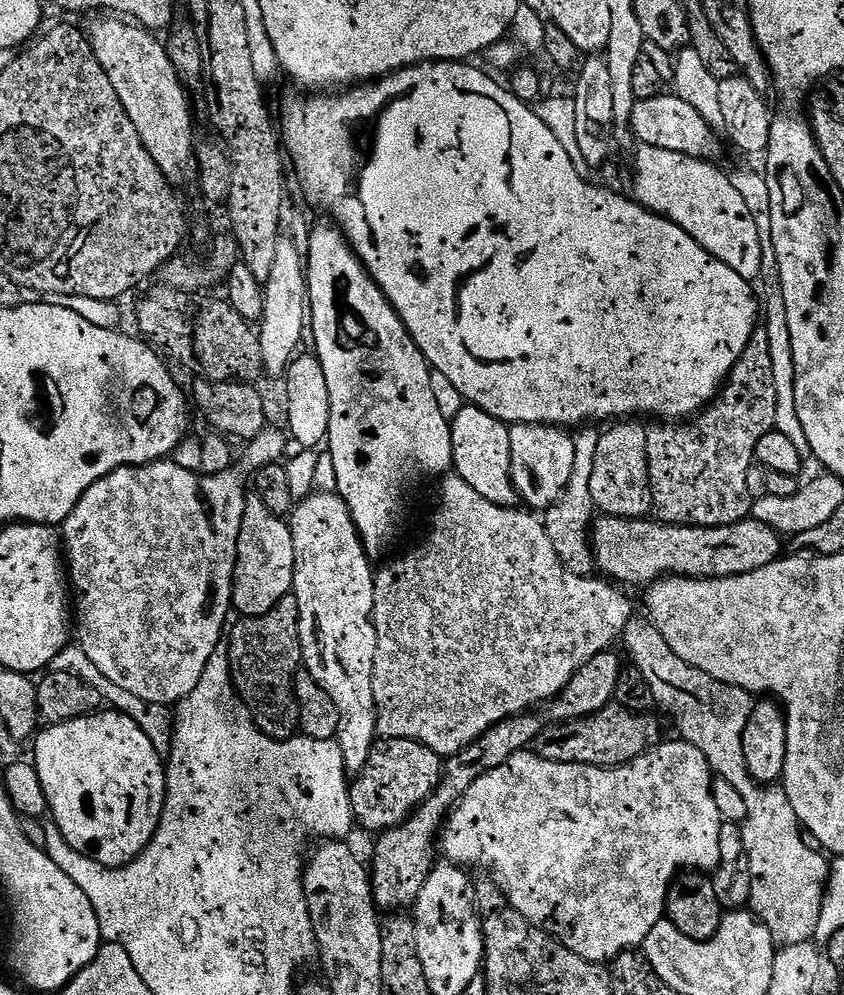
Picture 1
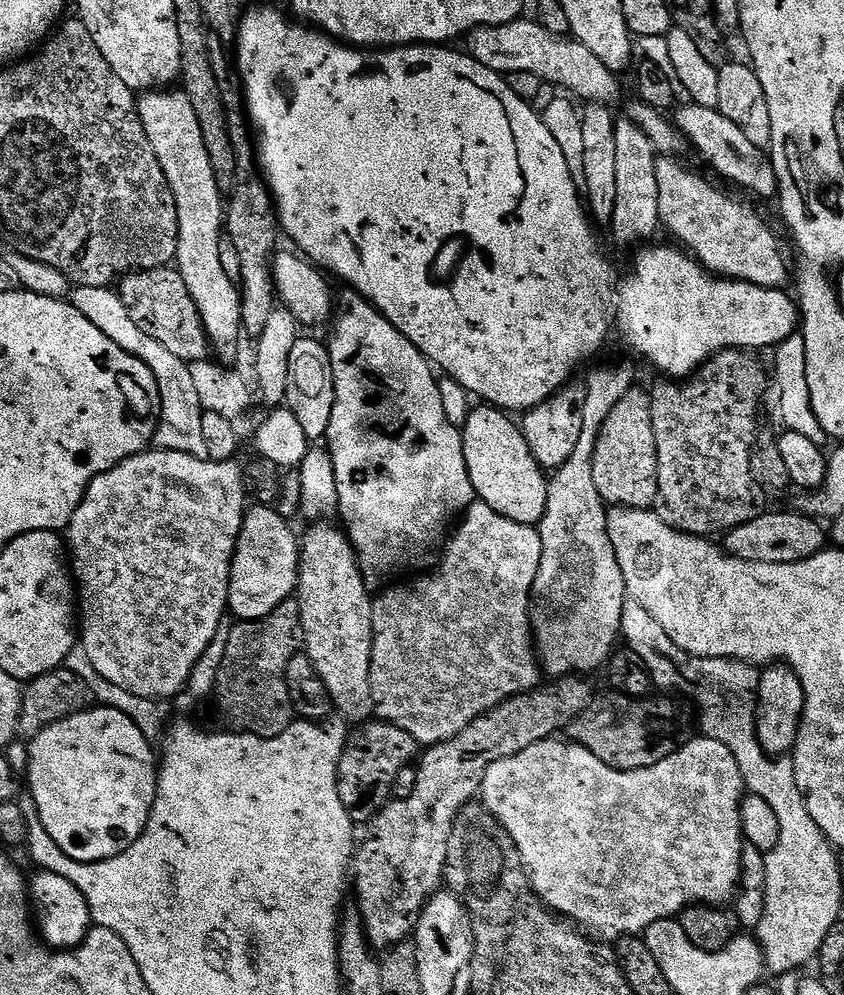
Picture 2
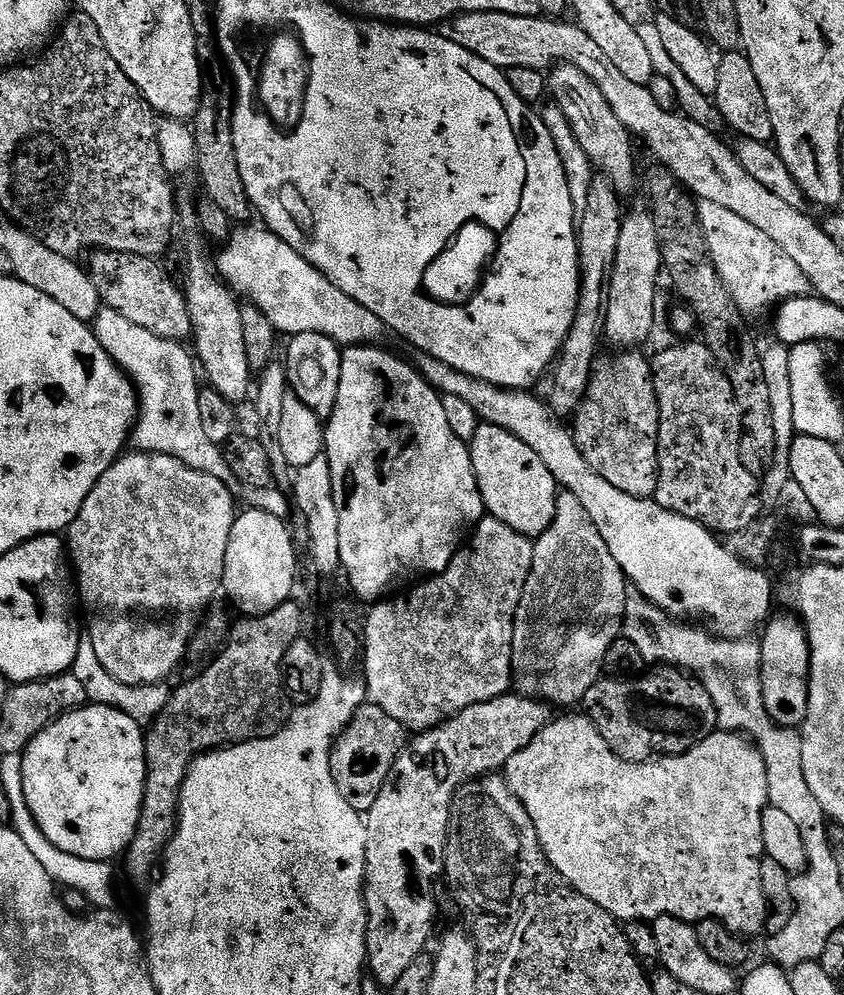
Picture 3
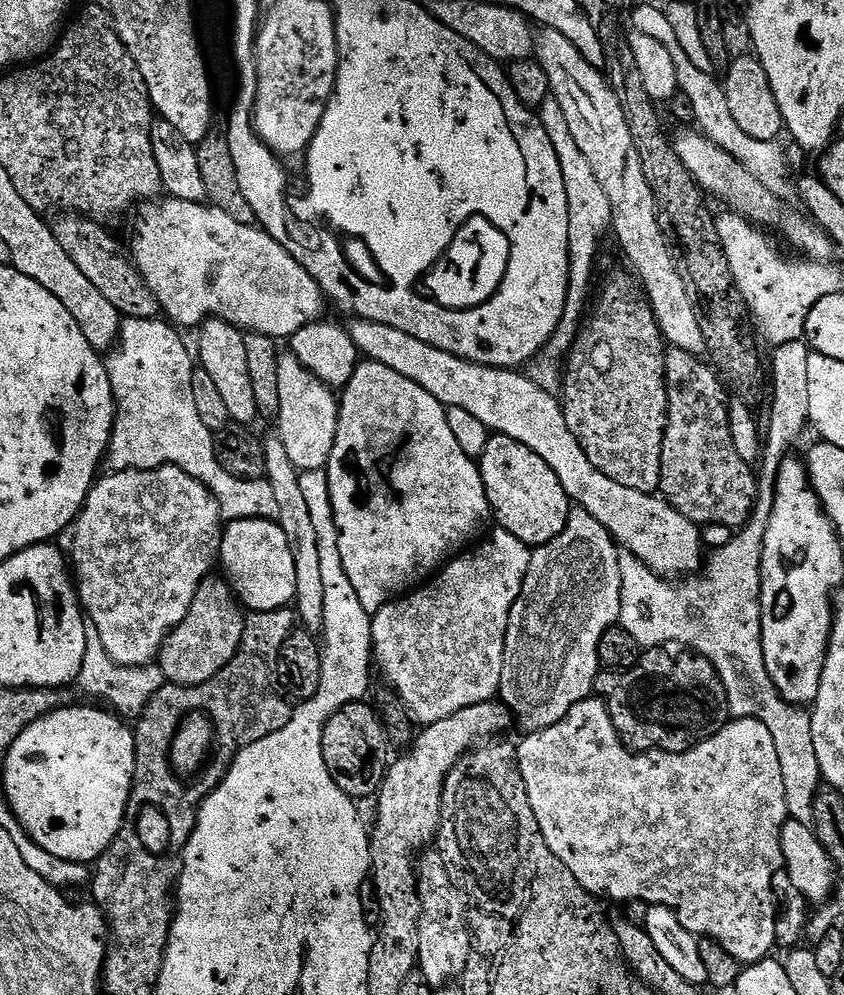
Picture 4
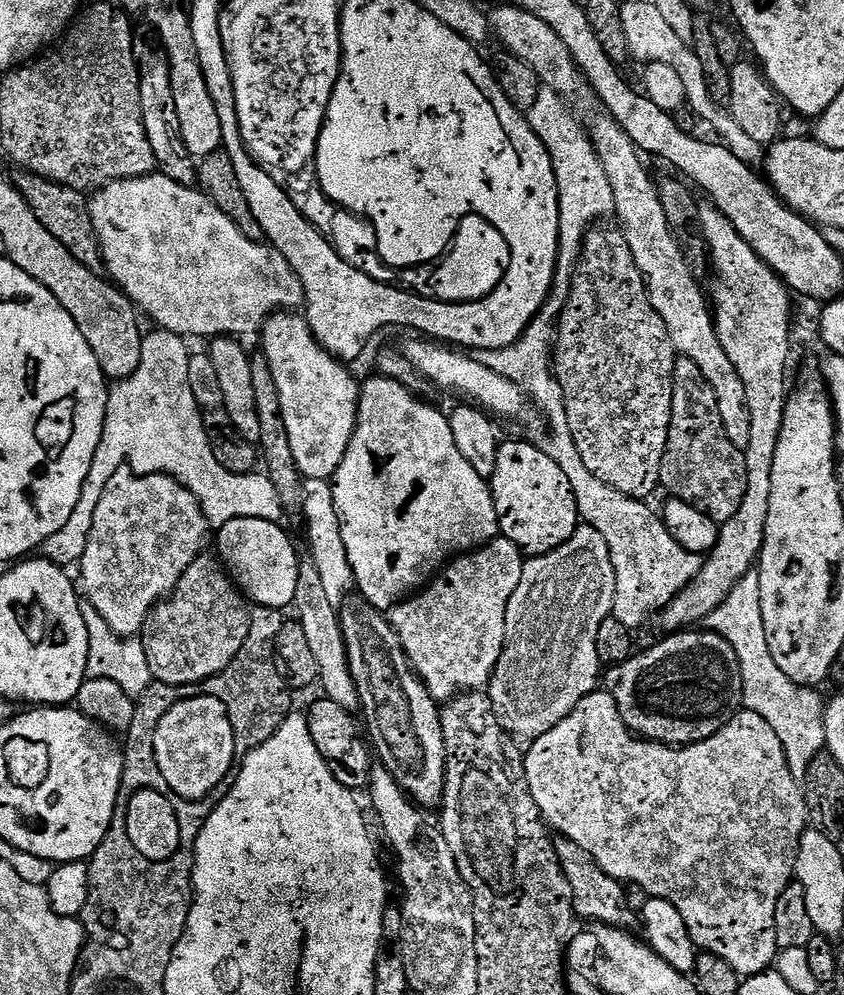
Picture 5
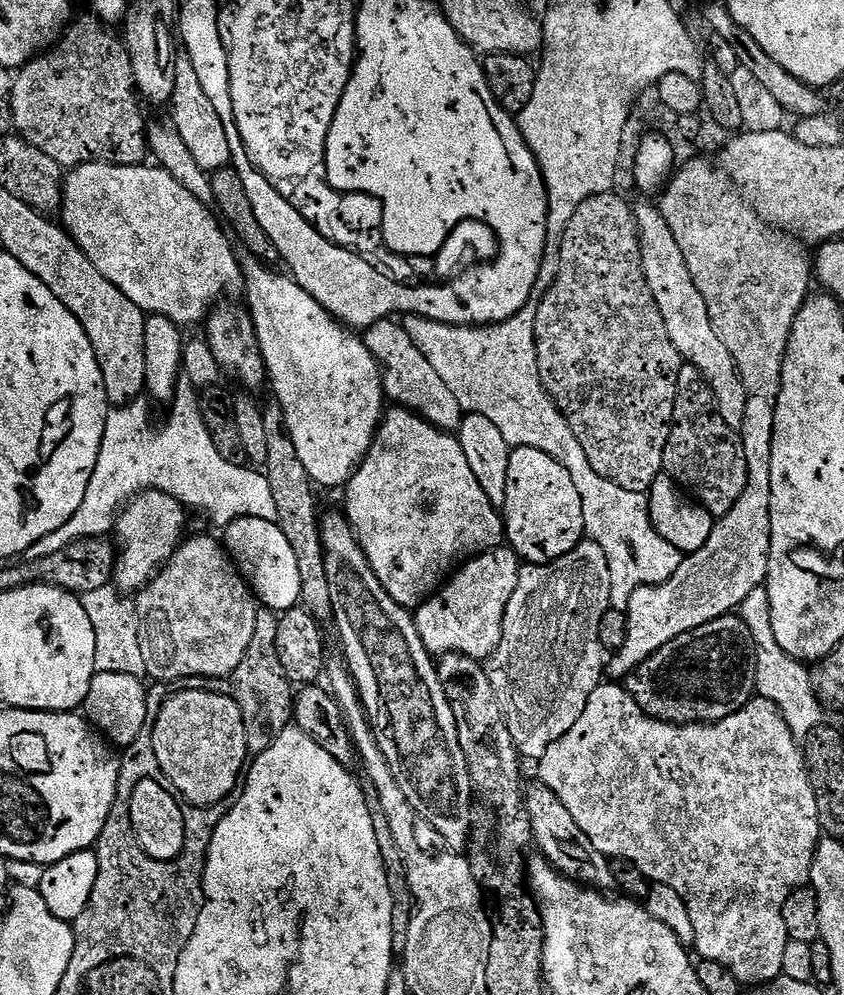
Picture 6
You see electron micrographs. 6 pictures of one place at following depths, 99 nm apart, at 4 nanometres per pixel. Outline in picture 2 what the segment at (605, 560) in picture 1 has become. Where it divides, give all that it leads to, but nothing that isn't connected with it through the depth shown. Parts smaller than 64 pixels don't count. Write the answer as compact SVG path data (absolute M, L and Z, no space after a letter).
M766 510L758 518L738 526L723 537L723 551L729 556L746 562L766 562L767 564L793 564L809 560L825 551L826 532L819 528L817 521L806 514L794 512L772 512Z

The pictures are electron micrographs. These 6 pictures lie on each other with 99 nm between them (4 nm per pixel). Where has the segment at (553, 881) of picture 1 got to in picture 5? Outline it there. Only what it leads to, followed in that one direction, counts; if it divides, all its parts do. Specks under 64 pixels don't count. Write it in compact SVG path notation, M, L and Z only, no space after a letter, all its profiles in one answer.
M597 690L582 698L576 709L562 722L558 722L554 730L542 734L542 738L531 741L529 748L532 749L527 749L524 757L528 793L534 798L549 829L557 828L563 839L582 846L582 850L586 850L586 854L594 858L596 865L614 879L628 886L637 884L642 891L648 892L644 894L649 897L670 901L682 914L697 949L718 954L718 958L726 958L726 962L734 966L741 978L757 976L759 972L769 971L775 965L780 947L774 926L774 914L778 910L778 898L782 898L786 886L793 883L796 851L810 821L801 781L792 775L782 742L778 742L778 734L774 734L774 726L770 726L766 718L762 718L756 712L741 710L730 723L722 726L722 730L718 730L718 734L697 744L669 746L637 738L629 730L624 721L624 714L614 702L612 695L606 690Z

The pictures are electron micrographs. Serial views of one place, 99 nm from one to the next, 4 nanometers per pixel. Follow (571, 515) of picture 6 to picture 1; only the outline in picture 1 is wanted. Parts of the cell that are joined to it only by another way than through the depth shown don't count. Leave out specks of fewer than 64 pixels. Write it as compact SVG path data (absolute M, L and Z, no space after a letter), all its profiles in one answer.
M465 406L450 422L452 425L452 461L455 475L461 476L486 502L494 502L503 508L514 508L518 504L518 493L512 481L512 447L510 446L510 427L494 418L488 412L475 406Z

